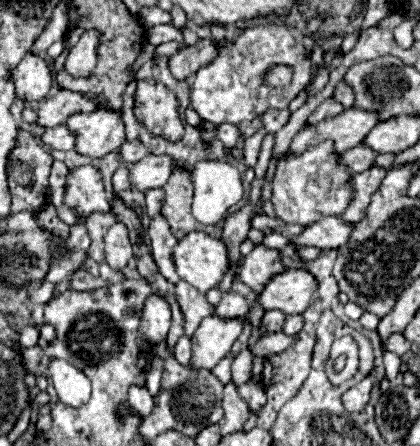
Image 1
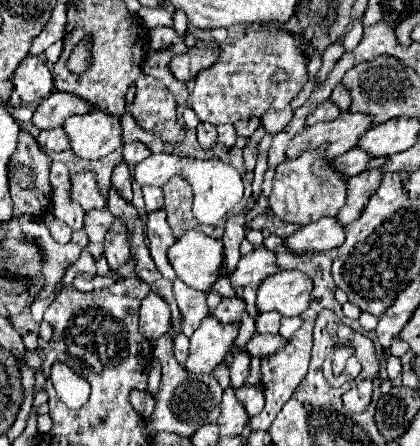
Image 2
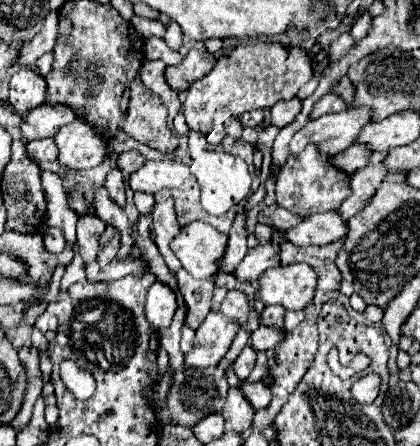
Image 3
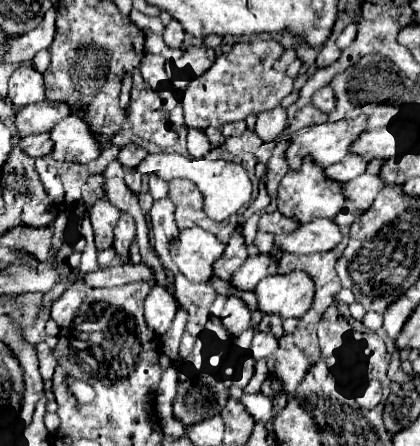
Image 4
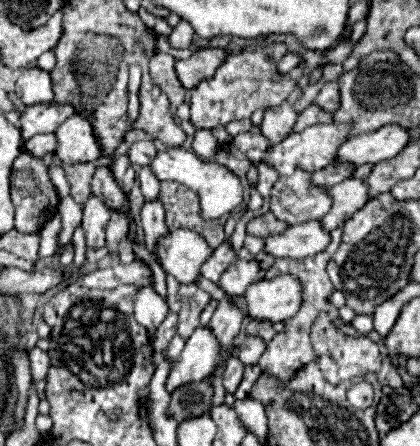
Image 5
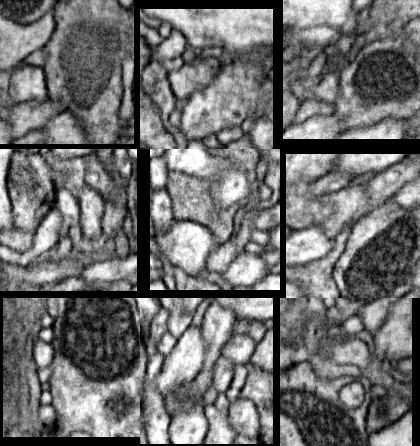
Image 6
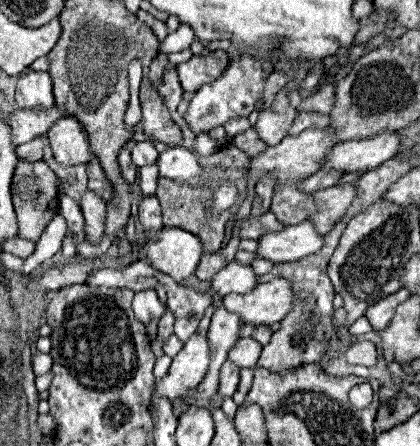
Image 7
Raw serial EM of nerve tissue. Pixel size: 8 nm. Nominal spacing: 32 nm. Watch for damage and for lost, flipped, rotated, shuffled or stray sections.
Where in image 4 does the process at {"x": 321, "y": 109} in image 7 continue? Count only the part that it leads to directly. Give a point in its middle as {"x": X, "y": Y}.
{"x": 325, "y": 100}

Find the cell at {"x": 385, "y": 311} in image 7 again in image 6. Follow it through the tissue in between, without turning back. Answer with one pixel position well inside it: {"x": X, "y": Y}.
{"x": 372, "y": 314}

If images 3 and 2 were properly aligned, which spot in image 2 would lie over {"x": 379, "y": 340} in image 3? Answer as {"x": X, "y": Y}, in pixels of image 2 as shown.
{"x": 372, "y": 348}

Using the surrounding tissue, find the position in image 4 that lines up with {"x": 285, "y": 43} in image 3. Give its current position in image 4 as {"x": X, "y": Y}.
{"x": 284, "y": 37}

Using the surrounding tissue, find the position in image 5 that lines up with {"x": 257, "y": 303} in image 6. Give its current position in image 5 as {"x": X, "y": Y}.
{"x": 264, "y": 306}

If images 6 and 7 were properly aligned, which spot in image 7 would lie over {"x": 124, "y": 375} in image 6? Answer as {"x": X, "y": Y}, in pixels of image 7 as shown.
{"x": 122, "y": 385}

